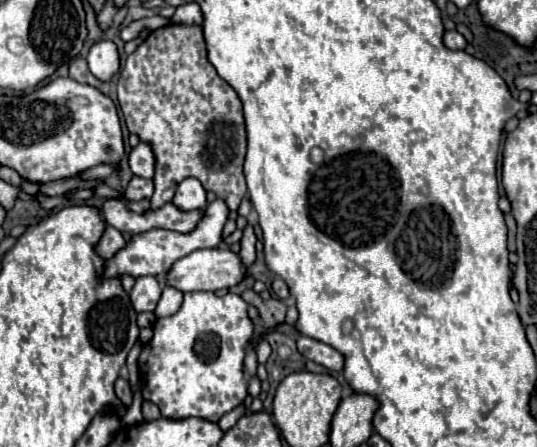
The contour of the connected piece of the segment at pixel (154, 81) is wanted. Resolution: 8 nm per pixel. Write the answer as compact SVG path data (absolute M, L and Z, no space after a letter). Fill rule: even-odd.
M170 24L152 30L150 36L128 54L126 66L118 78L118 102L128 130L138 134L140 140L150 142L156 154L156 190L152 196L152 210L170 202L176 186L188 176L198 178L202 186L224 200L230 210L238 210L246 196L243 163L247 137L242 102L238 106L234 88L226 84L208 62L200 26ZM212 122L226 122L228 126L234 126L240 136L232 160L220 168L214 168L206 154Z

